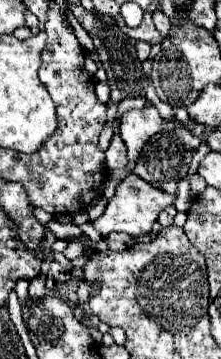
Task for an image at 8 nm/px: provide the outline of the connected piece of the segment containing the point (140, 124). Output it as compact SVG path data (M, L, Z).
M154 107L126 113L120 121L120 135L128 147L126 169L132 171L136 167L136 157L140 155L140 149L148 143L150 137L154 137L156 133L162 133L166 129L172 129L172 127L174 127L174 123L164 121Z

